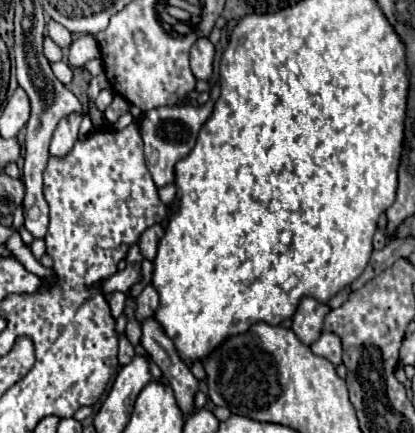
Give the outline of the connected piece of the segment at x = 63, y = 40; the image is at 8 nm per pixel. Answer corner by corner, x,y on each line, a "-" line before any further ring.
50,20
48,22
48,36
60,46
60,48
68,48
72,44
72,34
58,22

